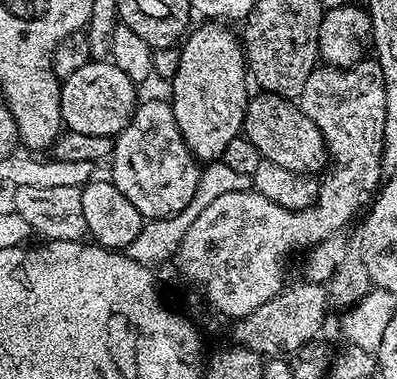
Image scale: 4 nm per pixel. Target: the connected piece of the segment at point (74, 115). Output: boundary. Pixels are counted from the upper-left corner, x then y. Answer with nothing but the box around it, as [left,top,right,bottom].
[61,59,139,136]

